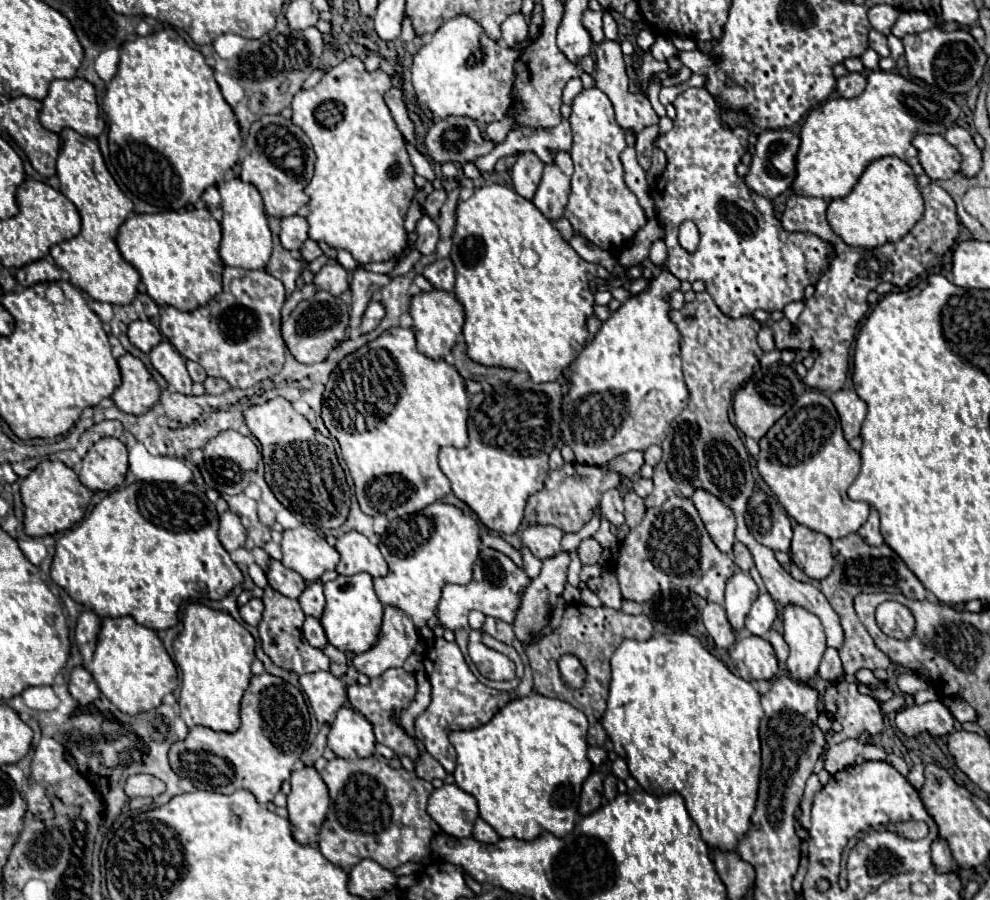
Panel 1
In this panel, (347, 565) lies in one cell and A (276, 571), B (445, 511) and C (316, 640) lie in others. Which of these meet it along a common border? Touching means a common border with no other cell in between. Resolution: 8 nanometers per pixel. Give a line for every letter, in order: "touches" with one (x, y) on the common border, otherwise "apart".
A: apart
B: touches (385, 561)
C: apart

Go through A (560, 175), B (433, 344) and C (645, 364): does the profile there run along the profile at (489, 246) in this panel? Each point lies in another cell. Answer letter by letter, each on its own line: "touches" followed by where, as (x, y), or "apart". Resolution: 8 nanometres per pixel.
A: touches (541, 212)
B: touches (463, 311)
C: touches (572, 361)

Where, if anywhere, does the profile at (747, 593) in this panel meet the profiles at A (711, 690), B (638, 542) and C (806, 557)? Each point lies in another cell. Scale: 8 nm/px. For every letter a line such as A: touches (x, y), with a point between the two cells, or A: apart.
A: apart
B: touches (726, 583)
C: apart

